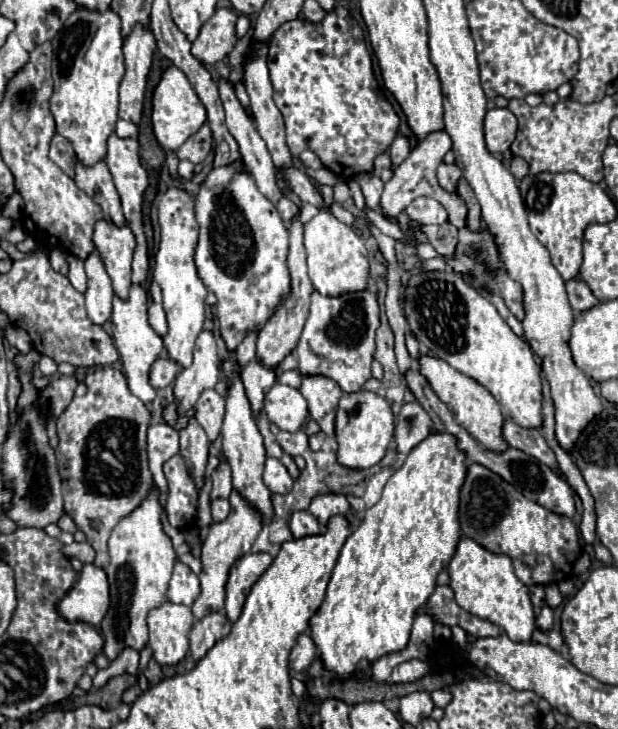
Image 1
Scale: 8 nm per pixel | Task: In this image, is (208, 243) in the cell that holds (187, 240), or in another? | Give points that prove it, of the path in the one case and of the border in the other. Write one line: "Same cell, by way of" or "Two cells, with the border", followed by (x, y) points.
Two cells, with the border (194, 198), (196, 219), (199, 223), (199, 237), (197, 247), (195, 250), (194, 259), (199, 278), (201, 278), (203, 284), (205, 284), (209, 292)

